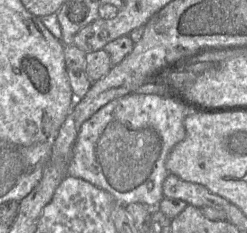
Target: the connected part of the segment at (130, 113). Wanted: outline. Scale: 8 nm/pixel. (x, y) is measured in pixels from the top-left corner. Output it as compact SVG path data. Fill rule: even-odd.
M130 93L116 98L100 108L81 126L67 166L67 176L83 179L110 193L122 205L144 204L151 210L158 210L164 198L162 184L169 175L165 163L173 147L185 137L185 118L199 109L183 99L157 94Z

